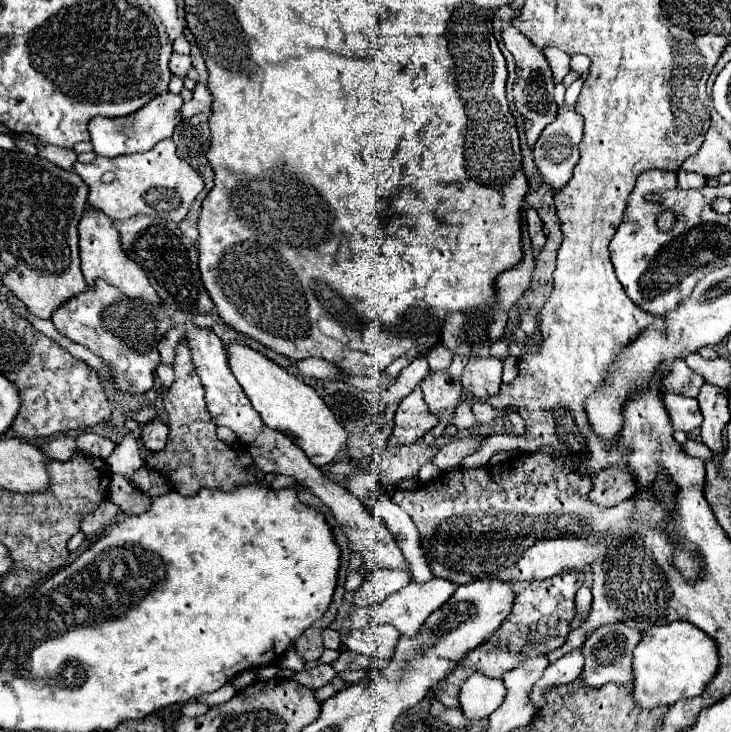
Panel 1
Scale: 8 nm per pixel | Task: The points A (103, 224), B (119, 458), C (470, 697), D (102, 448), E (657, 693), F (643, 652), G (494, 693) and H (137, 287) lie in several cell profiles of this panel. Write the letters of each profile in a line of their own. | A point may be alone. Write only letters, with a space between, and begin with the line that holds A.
A H
B
C G
D
E F

